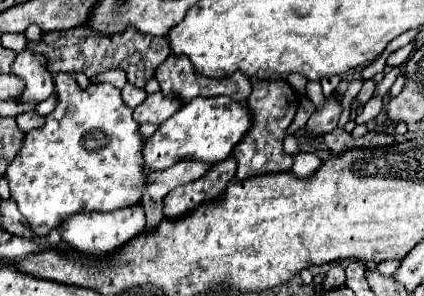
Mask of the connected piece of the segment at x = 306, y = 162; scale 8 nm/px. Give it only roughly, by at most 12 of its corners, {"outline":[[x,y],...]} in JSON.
{"outline":[[299,151],[293,155],[291,171],[309,177],[321,165],[317,153]]}

